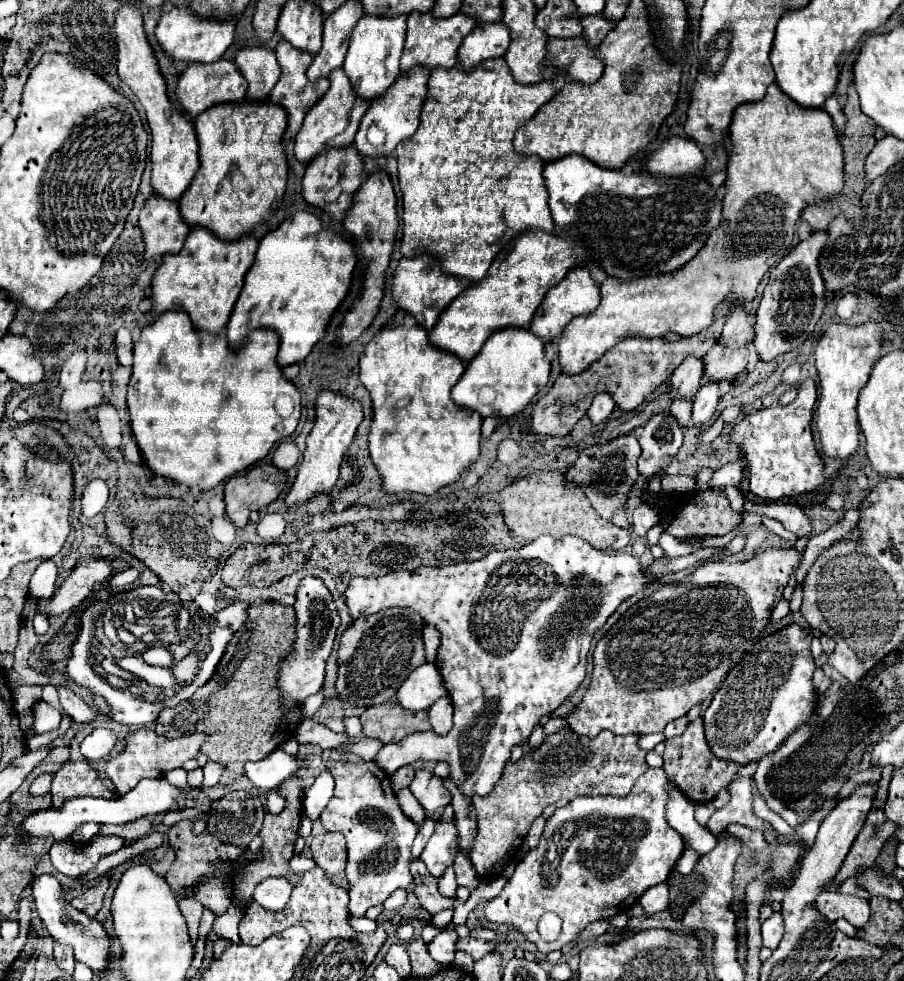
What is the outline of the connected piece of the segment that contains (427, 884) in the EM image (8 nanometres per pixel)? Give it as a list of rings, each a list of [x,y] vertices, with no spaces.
[[[421,859],[411,861],[411,873],[413,873],[413,883],[415,883],[415,897],[419,899],[419,905],[427,909],[429,913],[439,913],[443,909],[453,909],[453,901],[443,897],[437,891],[437,881],[435,877],[425,869],[425,863]]]

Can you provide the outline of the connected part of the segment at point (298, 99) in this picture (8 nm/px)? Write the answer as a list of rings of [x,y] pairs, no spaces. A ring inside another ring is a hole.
[[[279,41],[275,53],[277,53],[277,61],[279,61],[279,65],[281,65],[281,77],[279,77],[277,85],[273,87],[273,91],[271,91],[271,95],[269,95],[269,101],[287,109],[289,125],[287,125],[285,137],[291,139],[291,137],[297,135],[297,131],[299,131],[299,127],[301,127],[301,123],[303,123],[305,113],[309,113],[309,109],[311,109],[311,107],[323,97],[323,93],[329,89],[329,81],[327,81],[327,79],[325,79],[325,81],[309,81],[309,79],[305,77],[305,71],[307,71],[307,67],[311,65],[311,59],[313,59],[313,55],[309,55],[307,51],[299,51],[299,49],[295,49],[293,45],[289,45],[289,43],[285,43],[285,41]]]

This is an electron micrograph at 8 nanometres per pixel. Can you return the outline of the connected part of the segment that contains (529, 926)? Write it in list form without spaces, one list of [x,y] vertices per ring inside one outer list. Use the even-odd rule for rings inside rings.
[[[647,769],[633,787],[639,789],[639,793],[629,793],[629,797],[577,797],[569,801],[567,807],[557,809],[547,821],[539,845],[517,863],[515,873],[505,883],[503,891],[485,905],[485,919],[497,925],[515,925],[515,929],[535,943],[541,953],[551,953],[573,941],[589,923],[597,919],[611,919],[627,911],[649,887],[663,883],[671,875],[685,849],[683,837],[665,823],[665,783],[667,775],[663,769]],[[543,913],[555,913],[563,921],[561,935],[553,943],[543,941],[537,931],[537,923]]]

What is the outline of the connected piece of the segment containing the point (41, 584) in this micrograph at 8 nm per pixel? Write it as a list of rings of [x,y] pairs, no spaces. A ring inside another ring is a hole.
[[[43,561],[31,581],[29,581],[29,595],[33,599],[49,599],[53,597],[53,589],[55,589],[55,581],[57,581],[57,565],[55,561]]]

